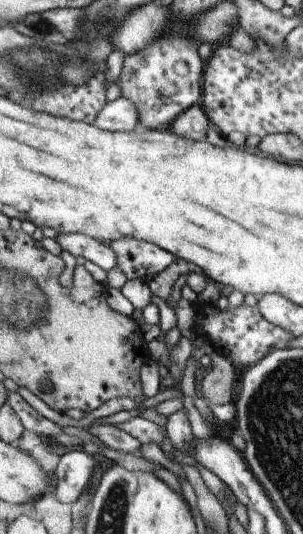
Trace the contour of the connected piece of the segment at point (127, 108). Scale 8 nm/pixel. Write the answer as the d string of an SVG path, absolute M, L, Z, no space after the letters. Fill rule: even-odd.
M126 96L110 100L98 112L96 127L114 132L131 132L139 127L139 111Z

